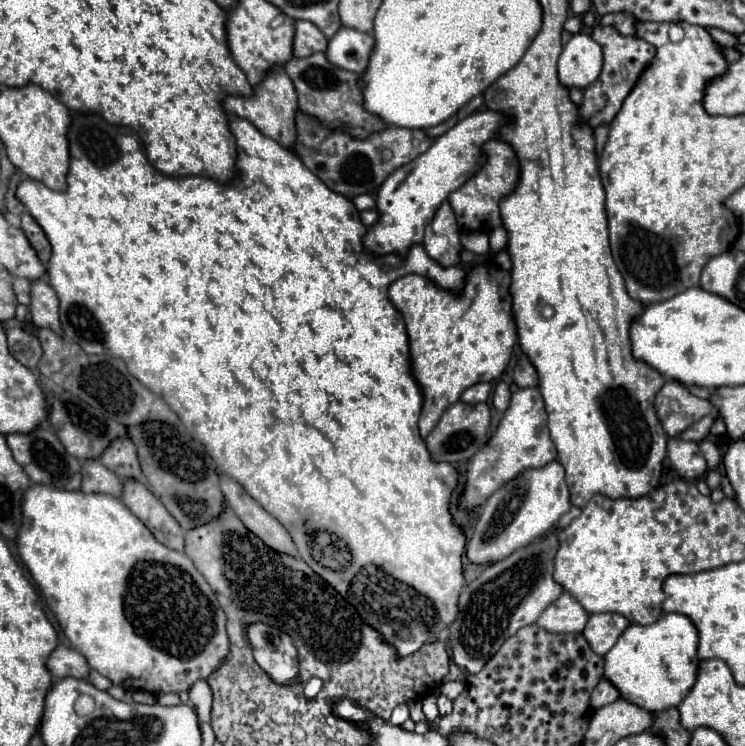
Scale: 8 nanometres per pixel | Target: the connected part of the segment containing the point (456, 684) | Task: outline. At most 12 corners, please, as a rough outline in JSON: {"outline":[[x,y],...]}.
{"outline":[[445,681],[441,695],[455,699],[463,691],[461,681]]}

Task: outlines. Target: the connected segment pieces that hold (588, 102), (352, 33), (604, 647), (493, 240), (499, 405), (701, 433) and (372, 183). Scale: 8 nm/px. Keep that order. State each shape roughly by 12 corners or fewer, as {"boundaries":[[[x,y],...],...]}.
{"boundaries":[[[595,25],[603,71],[587,87],[579,123],[609,125],[655,49]],[[341,27],[325,55],[333,65],[363,75],[373,35]],[[619,613],[589,617],[583,635],[605,655],[629,625]],[[503,227],[489,233],[490,253],[503,250],[508,234]],[[497,383],[493,405],[497,411],[507,411],[511,391],[507,383]],[[715,415],[705,419],[687,427],[679,439],[701,441],[709,433]],[[297,113],[299,159],[347,199],[431,147],[423,129],[365,141]]]}

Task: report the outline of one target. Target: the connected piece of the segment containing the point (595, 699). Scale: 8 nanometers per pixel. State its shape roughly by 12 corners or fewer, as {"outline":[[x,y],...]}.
{"outline":[[601,679],[591,695],[591,707],[599,709],[621,697],[619,689]]}

